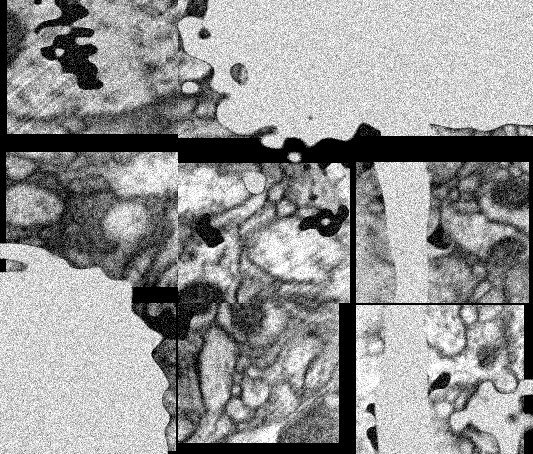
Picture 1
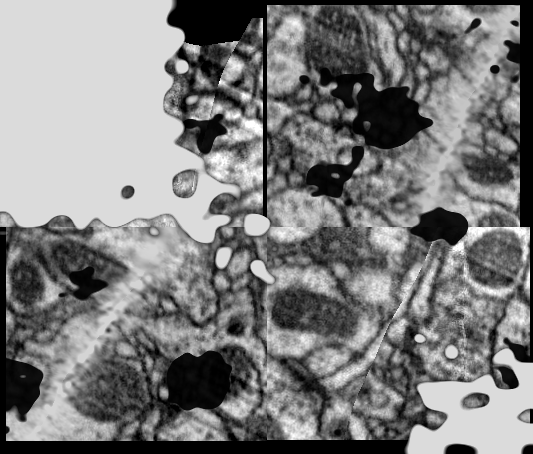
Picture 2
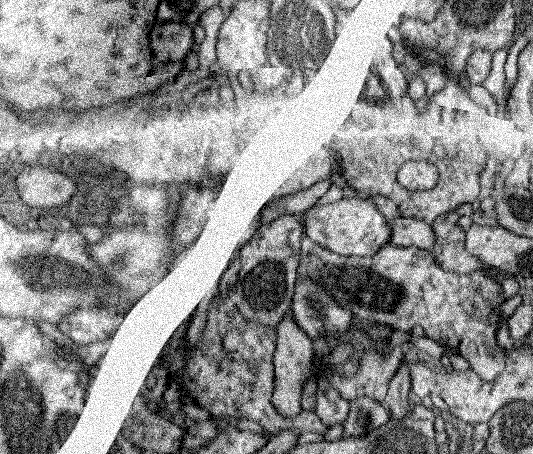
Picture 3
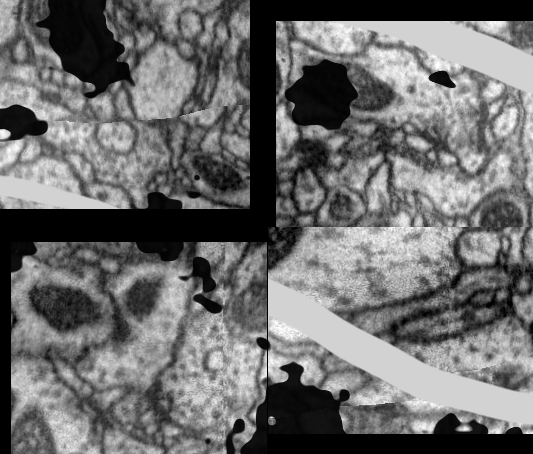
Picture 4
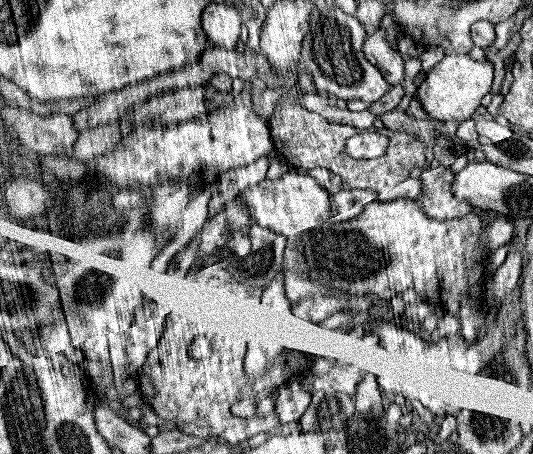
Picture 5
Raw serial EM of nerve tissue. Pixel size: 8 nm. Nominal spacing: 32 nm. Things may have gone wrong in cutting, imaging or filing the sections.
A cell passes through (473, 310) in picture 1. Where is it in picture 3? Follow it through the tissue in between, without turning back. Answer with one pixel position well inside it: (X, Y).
(504, 337)

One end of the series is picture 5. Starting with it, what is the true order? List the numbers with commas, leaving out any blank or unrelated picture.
5, 4, 3, 2, 1

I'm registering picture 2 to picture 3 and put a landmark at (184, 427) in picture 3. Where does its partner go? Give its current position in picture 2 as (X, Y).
(406, 393)

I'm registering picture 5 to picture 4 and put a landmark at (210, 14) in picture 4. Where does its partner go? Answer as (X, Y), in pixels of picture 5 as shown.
(502, 20)

